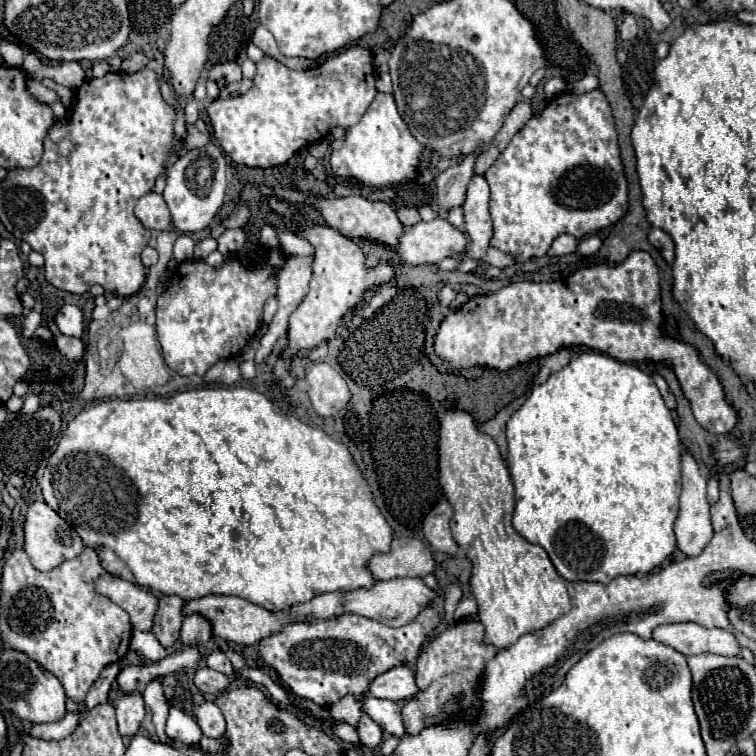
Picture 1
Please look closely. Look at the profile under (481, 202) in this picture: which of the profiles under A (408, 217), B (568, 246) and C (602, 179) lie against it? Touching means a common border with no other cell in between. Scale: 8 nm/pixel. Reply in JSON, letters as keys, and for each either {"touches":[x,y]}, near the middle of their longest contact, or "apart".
{"A":"apart","B":"apart","C":{"touches":[488,208]}}

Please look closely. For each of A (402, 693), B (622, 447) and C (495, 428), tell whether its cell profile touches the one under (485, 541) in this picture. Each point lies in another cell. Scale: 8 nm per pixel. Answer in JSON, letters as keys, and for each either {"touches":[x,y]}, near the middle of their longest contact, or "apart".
{"A":"apart","B":{"touches":[520,534]},"C":{"touches":[494,441]}}

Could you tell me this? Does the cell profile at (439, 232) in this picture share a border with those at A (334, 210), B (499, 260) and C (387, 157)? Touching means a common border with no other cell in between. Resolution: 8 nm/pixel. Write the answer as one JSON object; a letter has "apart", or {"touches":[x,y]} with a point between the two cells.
{"A":{"touches":[398,238]},"B":"apart","C":"apart"}

